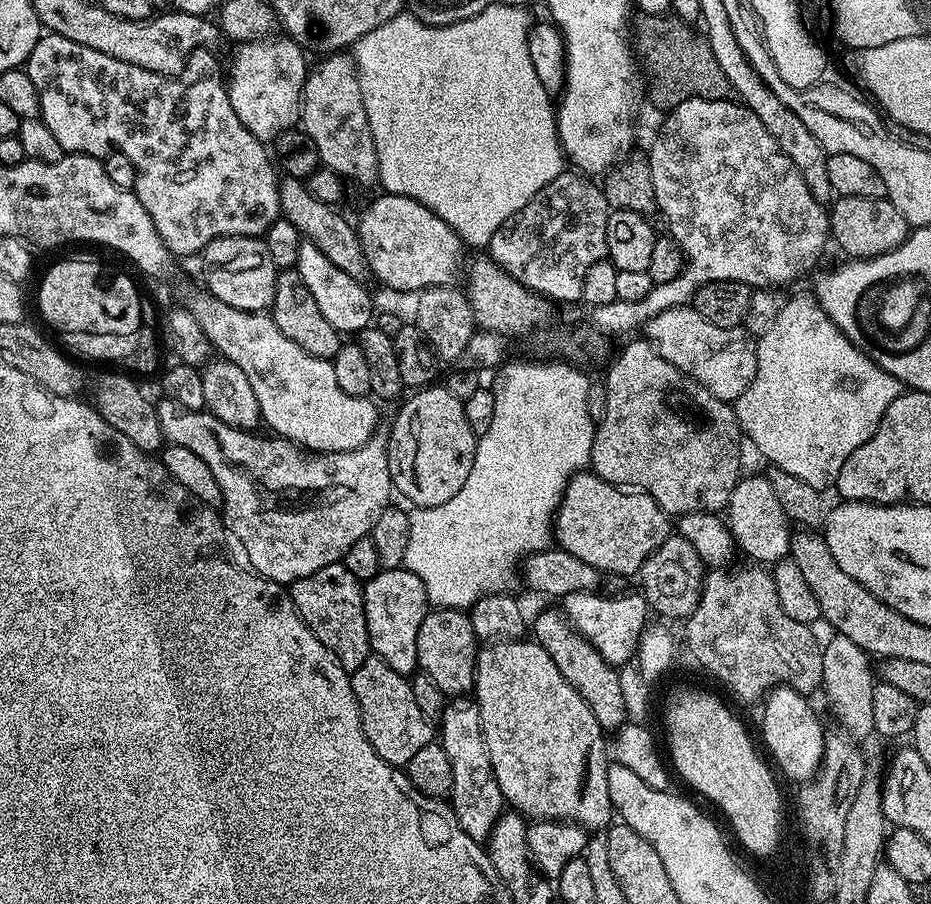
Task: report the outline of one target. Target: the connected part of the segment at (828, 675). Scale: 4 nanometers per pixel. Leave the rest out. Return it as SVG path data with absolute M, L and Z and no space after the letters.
M839 634L822 644L822 692L828 695L832 708L836 711L835 722L842 729L843 734L856 745L863 745L863 740L875 733L874 726L874 664L868 653L850 642L850 638Z

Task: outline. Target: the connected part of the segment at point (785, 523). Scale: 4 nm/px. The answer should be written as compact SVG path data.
M744 474L737 480L728 499L726 523L736 540L737 549L752 559L749 561L760 566L771 566L789 555L788 547L792 541L793 529L764 474L758 476Z

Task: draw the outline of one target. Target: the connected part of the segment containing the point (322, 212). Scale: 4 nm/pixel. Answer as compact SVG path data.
M291 178L285 179L280 185L280 210L283 219L294 222L301 237L316 244L318 250L322 250L322 254L326 254L326 258L330 258L330 262L338 266L338 270L350 274L350 278L361 282L369 279L368 260L360 245L360 237L357 236L355 227L351 223L348 225L347 218L336 212L340 210L326 202L318 202L318 198L310 194L305 183Z

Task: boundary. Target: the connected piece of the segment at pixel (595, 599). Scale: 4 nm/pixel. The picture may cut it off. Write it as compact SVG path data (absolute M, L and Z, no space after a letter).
M596 590L566 594L562 598L562 611L568 621L613 666L621 666L637 655L645 628L649 627L650 609L643 595L633 590L625 596L599 596Z

